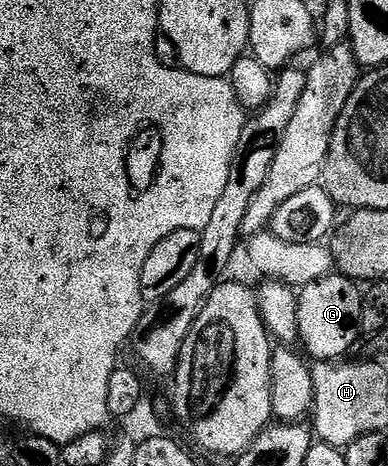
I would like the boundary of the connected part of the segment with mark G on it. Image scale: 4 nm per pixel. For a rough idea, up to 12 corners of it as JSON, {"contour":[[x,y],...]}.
{"contour":[[331,273],[297,292],[298,336],[316,361],[363,338],[364,291]]}

